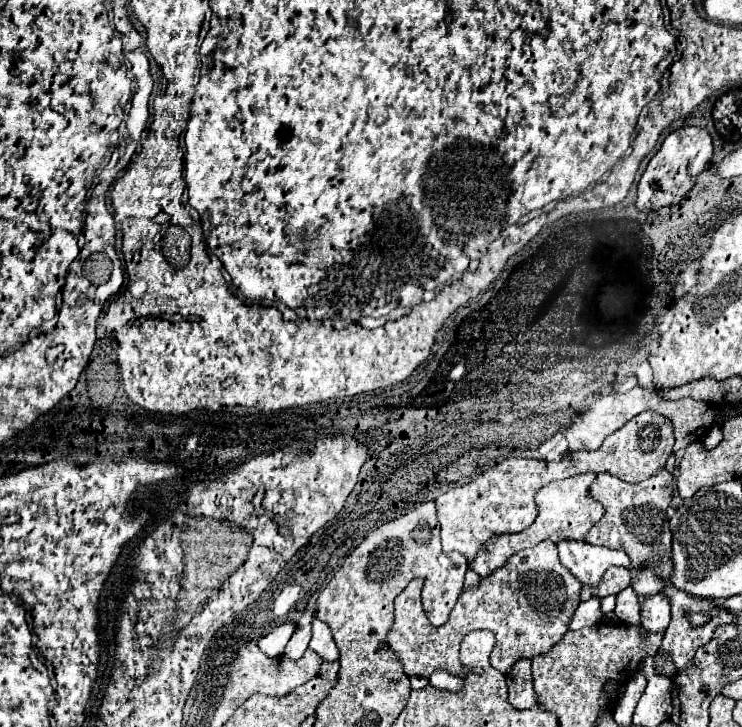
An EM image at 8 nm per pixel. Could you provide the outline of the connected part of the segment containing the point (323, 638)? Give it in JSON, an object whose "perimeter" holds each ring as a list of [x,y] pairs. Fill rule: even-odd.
{"perimeter":[[[318,618],[312,622],[312,640],[310,640],[310,648],[320,654],[324,660],[336,660],[338,658],[338,648],[334,644],[334,638],[330,634],[330,628],[320,622]]]}

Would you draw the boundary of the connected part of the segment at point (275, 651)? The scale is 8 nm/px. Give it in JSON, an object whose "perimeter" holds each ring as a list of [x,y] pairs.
{"perimeter":[[[282,624],[282,626],[278,626],[276,630],[272,630],[268,636],[264,636],[264,638],[258,642],[260,650],[262,650],[264,654],[272,656],[272,658],[282,656],[284,646],[286,646],[286,642],[290,640],[294,628],[296,628],[294,624]]]}

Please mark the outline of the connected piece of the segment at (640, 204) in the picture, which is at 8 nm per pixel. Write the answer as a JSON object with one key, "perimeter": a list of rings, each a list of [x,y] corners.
{"perimeter":[[[686,126],[682,130],[668,134],[668,138],[662,142],[662,148],[652,156],[646,172],[640,178],[636,208],[638,210],[658,210],[658,208],[682,202],[688,190],[692,190],[698,174],[710,166],[712,154],[714,154],[712,138],[702,128]]]}

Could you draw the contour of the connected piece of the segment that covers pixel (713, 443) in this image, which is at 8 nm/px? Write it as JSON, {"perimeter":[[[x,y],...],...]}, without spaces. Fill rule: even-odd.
{"perimeter":[[[712,425],[705,435],[702,437],[704,448],[711,450],[715,448],[723,439],[722,431],[719,425]]]}

